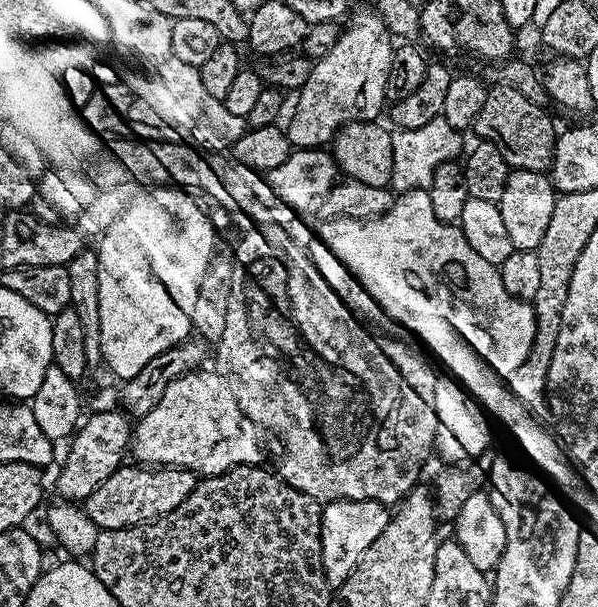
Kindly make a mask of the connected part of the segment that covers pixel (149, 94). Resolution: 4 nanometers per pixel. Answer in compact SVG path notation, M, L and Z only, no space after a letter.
M167 60L161 63L155 74L134 74L130 79L107 82L99 85L88 104L81 107L80 117L87 126L103 136L133 136L143 140L164 142L187 142L199 150L222 152L233 146L248 129L244 118L228 112L220 98L210 98L208 88L204 88L201 69L192 64Z

